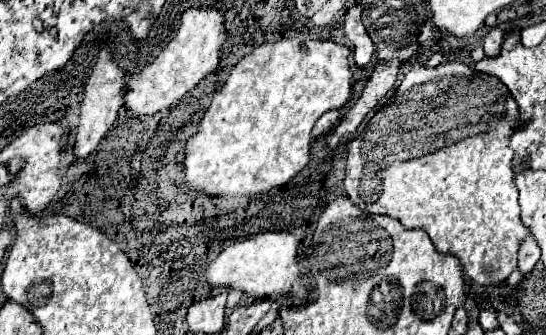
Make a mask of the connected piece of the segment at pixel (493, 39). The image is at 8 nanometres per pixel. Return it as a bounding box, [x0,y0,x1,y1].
[483,28,505,56]

